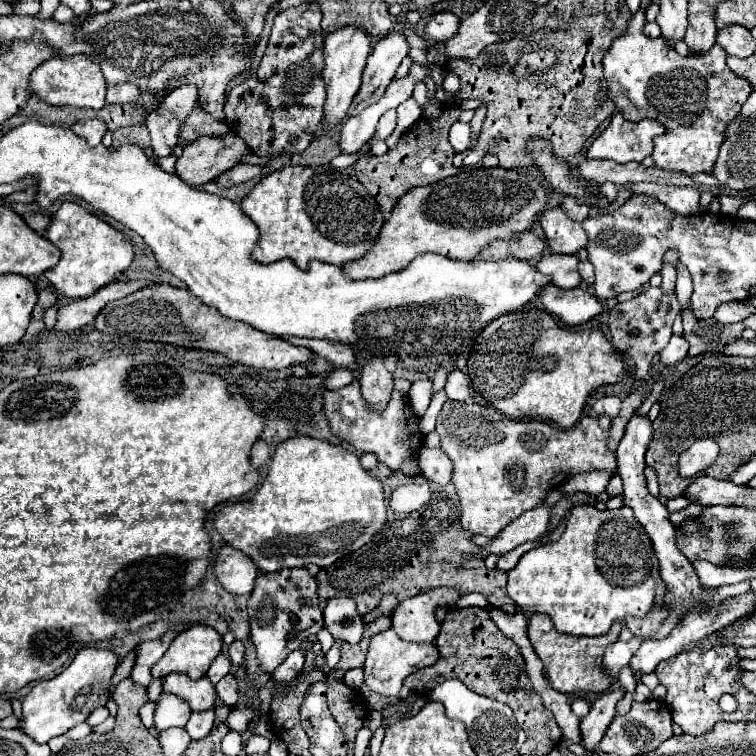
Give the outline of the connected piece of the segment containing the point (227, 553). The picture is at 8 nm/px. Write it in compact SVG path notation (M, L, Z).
M220 546L214 562L214 576L230 594L250 594L260 570L248 556L232 546Z

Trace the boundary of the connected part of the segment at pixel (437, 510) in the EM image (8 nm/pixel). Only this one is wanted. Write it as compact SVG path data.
M432 484L432 502L410 514L388 510L388 520L374 540L364 548L340 558L336 564L316 574L318 596L330 600L336 596L354 598L360 616L380 606L384 594L396 594L400 600L412 598L424 590L452 586L462 594L478 592L506 614L516 612L516 604L506 596L506 572L488 570L484 560L474 558L480 552L472 544L470 532L460 526L460 500L452 484Z

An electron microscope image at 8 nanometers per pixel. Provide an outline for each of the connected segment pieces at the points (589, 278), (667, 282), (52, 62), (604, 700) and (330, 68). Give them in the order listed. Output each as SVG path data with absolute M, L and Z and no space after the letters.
M590 260L580 262L580 264L578 264L578 270L580 270L580 274L582 274L582 280L588 284L588 288L590 288L590 292L592 292L592 284L594 284L594 268L592 268Z
M664 266L662 268L662 286L664 286L664 292L674 292L674 284L676 284L676 270L672 266Z
M68 56L68 58L50 58L42 62L30 74L32 92L46 104L52 106L76 106L76 108L94 108L100 110L106 104L106 82L100 72L100 66L86 56Z
M624 688L604 692L604 694L602 694L602 696L598 696L598 698L596 698L596 702L592 704L590 714L588 714L586 718L582 718L580 728L582 728L584 746L586 746L588 750L594 750L594 748L600 744L600 740L602 740L604 732L608 730L610 722L612 722L612 720L614 720L614 716L616 716L614 706L616 706L616 702L618 702L618 700L622 700L622 696L624 696L624 694L626 694L626 690L624 690Z
M346 26L324 38L324 68L322 68L322 80L326 84L324 124L336 126L346 118L348 106L352 104L352 98L360 90L360 84L362 84L360 78L362 78L362 70L364 70L368 54L370 54L370 38L362 28Z

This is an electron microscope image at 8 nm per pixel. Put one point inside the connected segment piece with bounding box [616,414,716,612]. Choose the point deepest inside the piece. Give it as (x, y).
(676, 571)

